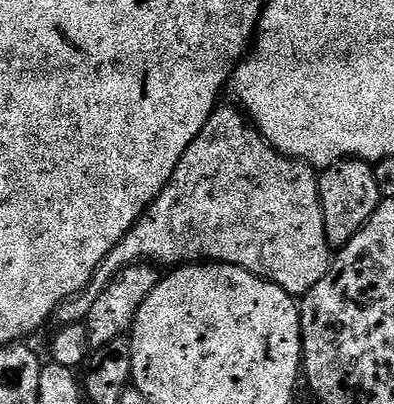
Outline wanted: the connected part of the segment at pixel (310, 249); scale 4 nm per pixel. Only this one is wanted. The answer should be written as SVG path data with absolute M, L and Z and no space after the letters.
M217 106L216 110L212 112L210 121L206 121L206 125L202 125L202 133L198 133L198 137L194 137L190 149L186 149L186 153L182 153L182 161L178 161L178 165L174 169L174 177L170 177L166 189L162 189L160 196L144 210L144 216L132 226L130 233L126 233L126 237L122 237L122 241L118 241L118 245L114 245L114 249L110 249L110 253L104 258L102 265L98 265L98 269L88 283L87 288L58 305L55 318L60 319L61 324L84 323L88 318L90 309L94 309L94 301L98 301L102 289L106 289L106 285L119 271L133 265L159 265L164 269L175 269L181 265L205 261L225 263L226 265L246 269L250 273L278 285L286 294L293 297L302 297L307 291L312 291L314 285L318 285L318 281L322 281L322 277L326 277L334 255L326 241L326 225L322 221L320 181L317 168L313 167L311 163L304 162L303 159L292 159L289 155L283 155L280 151L275 151L264 139L264 134L256 128L255 123L248 118L243 110L237 109L235 106L232 106L233 108L224 106Z

